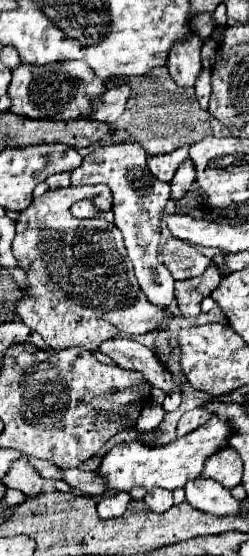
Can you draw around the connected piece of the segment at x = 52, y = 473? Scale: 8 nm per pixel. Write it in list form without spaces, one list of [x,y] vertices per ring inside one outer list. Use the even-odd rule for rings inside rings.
[[[21,456],[21,458],[25,458],[25,460],[29,460],[29,462],[33,462],[39,470],[41,470],[41,476],[43,478],[51,478],[51,480],[63,480],[63,472],[55,466],[55,464],[51,464],[51,462],[45,462],[45,460],[31,460],[31,456]]]

